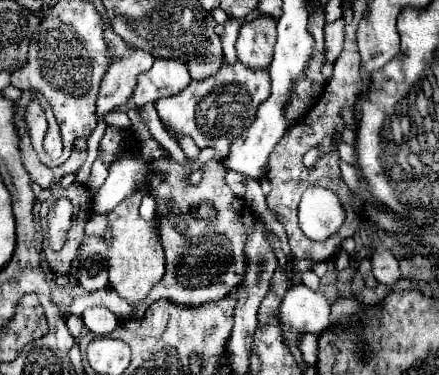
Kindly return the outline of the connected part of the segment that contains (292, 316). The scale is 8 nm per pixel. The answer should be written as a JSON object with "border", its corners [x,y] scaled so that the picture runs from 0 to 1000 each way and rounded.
{"border":[[[692,757],[665,763],[638,816],[642,864],[670,885],[702,880],[715,891],[729,891],[752,869],[752,816],[747,800],[720,779],[706,773]]]}

